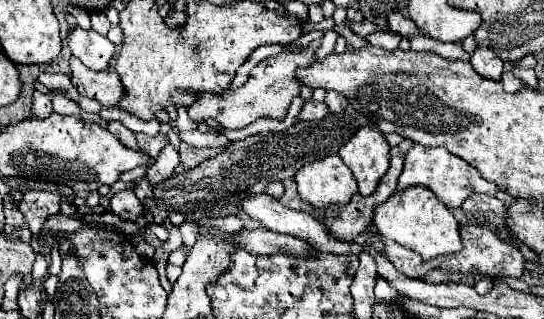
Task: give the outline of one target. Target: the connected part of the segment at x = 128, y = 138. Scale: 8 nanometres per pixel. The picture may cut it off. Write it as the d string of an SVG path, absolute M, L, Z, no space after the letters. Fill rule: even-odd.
M110 122L110 124L108 124L108 130L110 130L124 146L128 146L128 148L132 148L132 150L138 150L136 134L134 134L132 130L128 130L122 122Z

